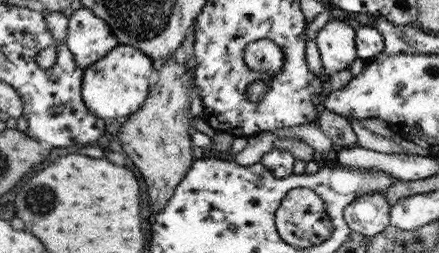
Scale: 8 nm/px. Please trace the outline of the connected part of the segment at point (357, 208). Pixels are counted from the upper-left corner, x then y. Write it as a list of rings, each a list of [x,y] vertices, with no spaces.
[[[384,192],[364,194],[344,209],[344,220],[351,232],[367,237],[380,234],[390,225],[391,204],[386,202]]]

